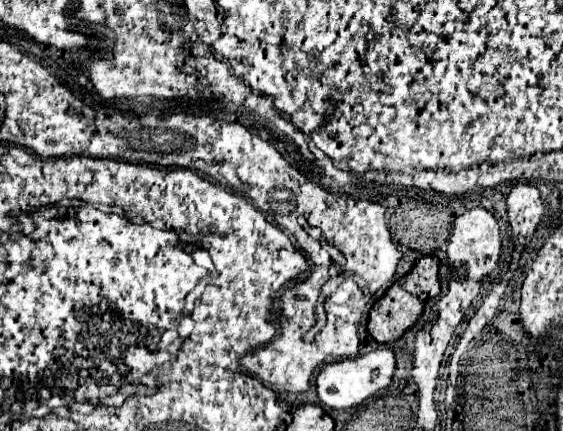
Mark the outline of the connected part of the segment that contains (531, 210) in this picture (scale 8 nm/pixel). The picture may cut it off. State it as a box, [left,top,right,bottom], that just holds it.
[506,183,546,246]

